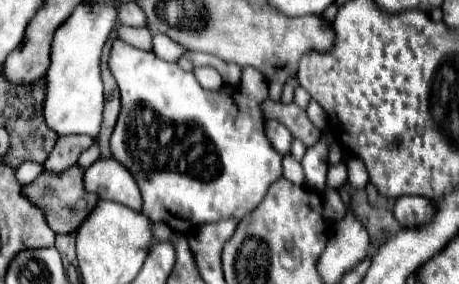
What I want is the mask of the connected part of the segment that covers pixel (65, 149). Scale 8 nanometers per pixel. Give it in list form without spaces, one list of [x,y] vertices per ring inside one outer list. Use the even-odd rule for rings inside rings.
[[[65,135],[65,137],[59,137],[53,151],[49,153],[47,161],[43,163],[45,171],[49,173],[63,173],[65,169],[69,169],[71,165],[77,163],[79,155],[83,151],[87,151],[91,147],[95,139],[93,137],[87,137],[87,135]]]

